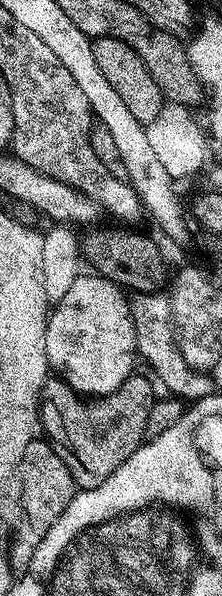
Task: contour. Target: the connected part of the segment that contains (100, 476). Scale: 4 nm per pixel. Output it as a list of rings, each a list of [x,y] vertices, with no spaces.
[[[140,372],[134,373],[115,392],[92,400],[86,400],[60,377],[53,376],[41,389],[39,426],[55,452],[59,452],[59,460],[67,464],[73,483],[81,490],[90,490],[103,484],[146,441],[147,418],[154,401],[153,386]]]

